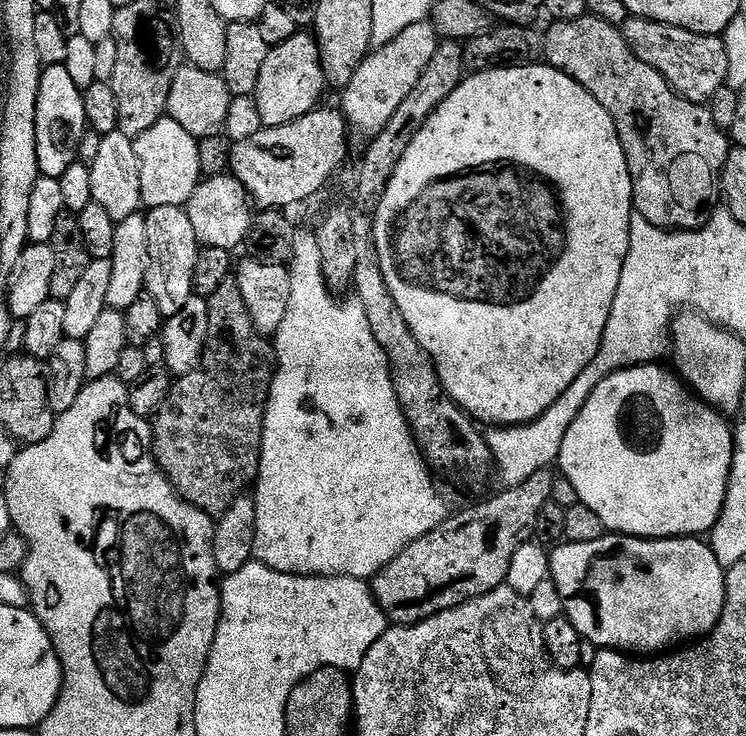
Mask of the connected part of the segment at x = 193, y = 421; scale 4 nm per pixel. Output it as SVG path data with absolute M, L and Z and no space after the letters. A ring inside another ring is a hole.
M229 278L224 284L215 290L212 296L207 297L208 313L210 314L210 326L208 327L208 342L204 346L204 353L194 370L179 377L173 383L170 394L166 394L166 402L156 412L152 425L151 451L156 457L156 462L164 471L166 479L176 487L176 493L186 502L190 502L196 508L208 513L213 518L218 518L230 505L245 491L244 488L255 481L260 472L260 455L262 454L262 438L264 437L264 411L268 405L268 395L272 385L272 374L276 370L276 354L269 337L264 336L254 326L254 318L250 318L250 310L246 310L246 301L242 298L242 290L238 290L235 279Z

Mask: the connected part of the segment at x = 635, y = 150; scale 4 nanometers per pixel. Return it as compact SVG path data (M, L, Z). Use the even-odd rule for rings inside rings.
M587 14L549 25L542 36L543 59L594 94L614 118L632 179L635 215L669 230L707 224L722 196L720 171L730 151L729 133L715 124L710 108L679 96L654 66L634 54L617 25Z

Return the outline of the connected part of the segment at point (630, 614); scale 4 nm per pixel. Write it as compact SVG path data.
M606 534L602 538L598 538L598 542L574 542L573 544L561 542L555 545L550 552L550 579L558 586L558 594L562 594L564 615L574 626L574 630L578 630L578 634L584 637L589 645L597 644L595 646L597 649L619 650L625 654L660 654L665 650L675 649L681 642L692 642L697 638L709 635L716 629L716 623L720 621L726 598L726 586L724 585L726 570L713 554L711 543L700 538L650 540L638 536Z

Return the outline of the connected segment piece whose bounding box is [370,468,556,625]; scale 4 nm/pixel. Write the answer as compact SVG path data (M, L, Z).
M549 469L538 470L538 474L530 474L526 482L505 487L505 492L500 492L497 496L474 505L473 508L464 508L461 512L453 511L448 519L443 520L434 530L430 530L430 534L406 546L402 554L391 557L384 569L370 581L374 598L389 621L393 625L416 624L474 598L482 598L482 594L490 594L490 590L505 583L508 579L510 561L514 559L518 546L533 539L534 522L538 522L538 510L542 510L545 502L551 499L555 480L556 476Z

